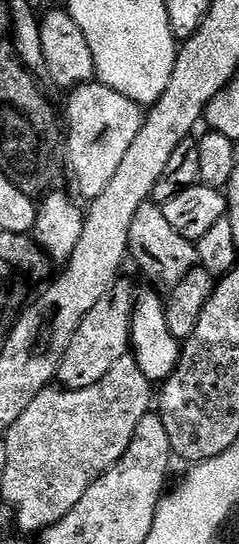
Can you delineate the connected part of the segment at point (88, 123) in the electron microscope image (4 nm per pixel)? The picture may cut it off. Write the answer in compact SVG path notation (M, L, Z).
M98 82L82 84L68 96L71 97L67 100L67 160L84 201L92 202L109 186L113 174L117 174L125 150L133 146L133 138L141 130L145 112L140 105L125 98L125 94L117 94Z

